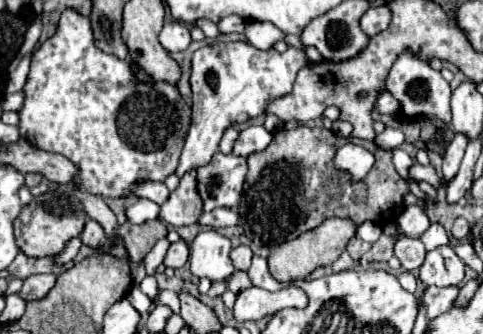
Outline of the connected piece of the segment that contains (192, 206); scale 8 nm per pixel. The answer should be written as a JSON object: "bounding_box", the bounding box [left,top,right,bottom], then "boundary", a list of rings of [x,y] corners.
{"bounding_box":[160,170,202,226],"boundary":[[[190,170],[180,180],[178,188],[170,192],[168,200],[160,206],[160,220],[170,226],[188,226],[198,220],[202,202],[196,192],[196,170]]]}

